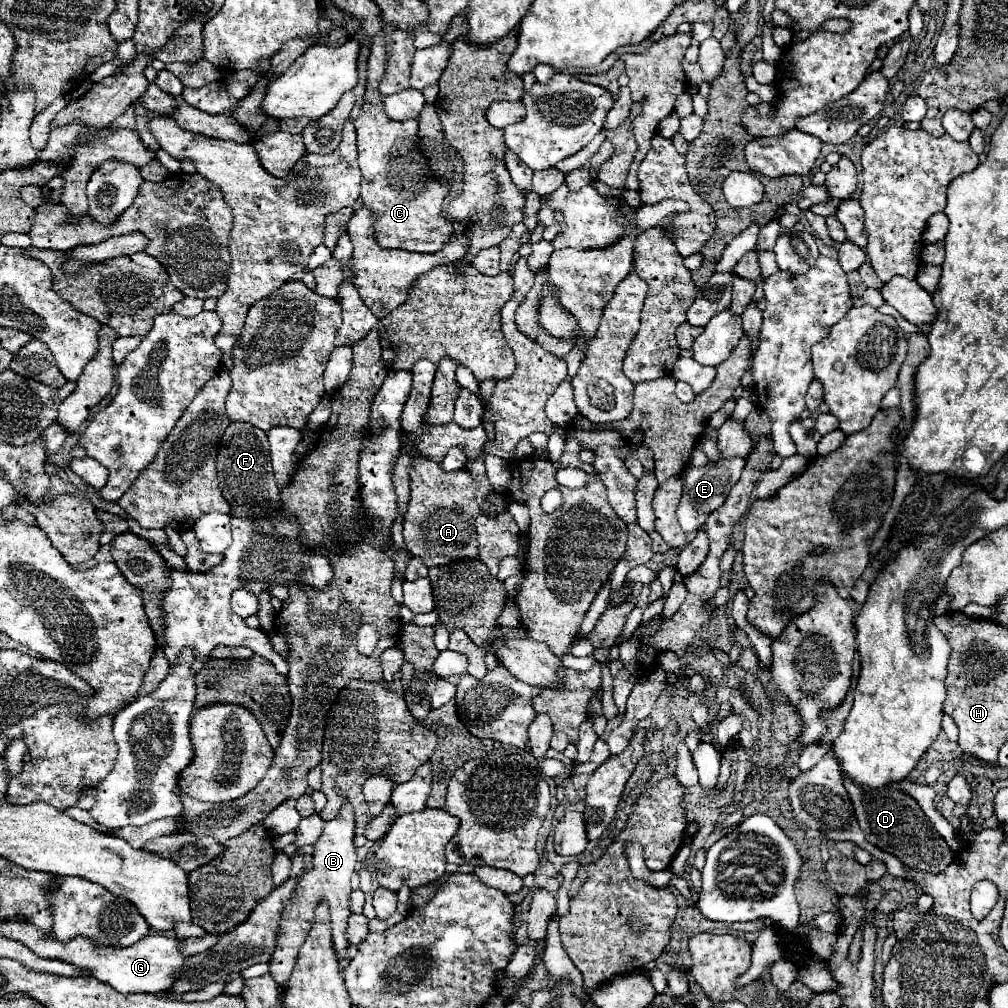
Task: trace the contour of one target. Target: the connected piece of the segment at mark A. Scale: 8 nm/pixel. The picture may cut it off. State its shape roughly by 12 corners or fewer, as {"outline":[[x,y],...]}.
{"outline":[[417,456],[403,538],[427,568],[479,556],[477,482]]}

